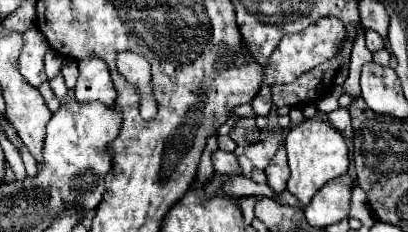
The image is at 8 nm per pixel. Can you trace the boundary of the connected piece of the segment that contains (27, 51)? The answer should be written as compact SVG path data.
M28 29L24 35L24 47L18 59L20 65L20 73L24 75L24 79L34 85L36 89L48 81L46 73L44 73L44 55L48 51L48 43L44 39L44 35L38 29Z

